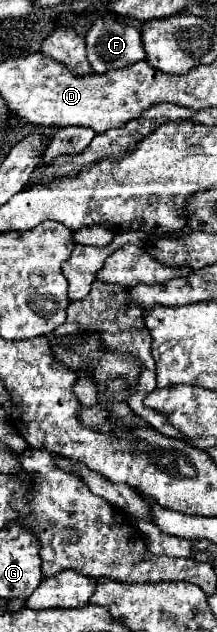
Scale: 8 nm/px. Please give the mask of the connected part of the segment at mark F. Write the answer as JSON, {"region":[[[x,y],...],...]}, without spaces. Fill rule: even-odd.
{"region":[[[113,19],[95,21],[85,41],[87,59],[95,73],[121,69],[145,59],[141,33],[135,27],[123,25]]]}

